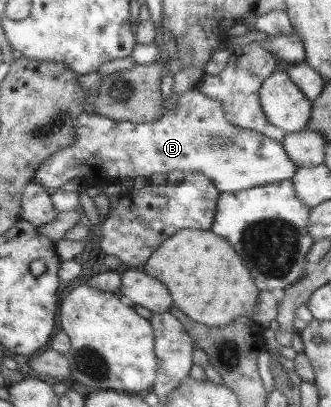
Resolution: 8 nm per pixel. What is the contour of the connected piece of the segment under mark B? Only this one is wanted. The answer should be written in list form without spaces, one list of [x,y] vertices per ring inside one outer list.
[[[195,86],[182,93],[173,92],[168,99],[164,99],[164,113],[156,121],[114,121],[100,114],[84,112],[76,117],[76,123],[77,141],[44,161],[32,180],[49,192],[61,190],[62,185],[74,178],[80,178],[80,183],[84,187],[92,186],[101,190],[111,184],[119,185],[128,178],[144,182],[158,173],[167,175],[172,170],[178,169],[185,175],[204,173],[212,184],[216,184],[221,193],[236,192],[291,179],[299,169],[288,153],[285,153],[281,141],[273,141],[270,137],[252,129],[231,125],[231,122],[224,117],[220,101],[206,97]]]

